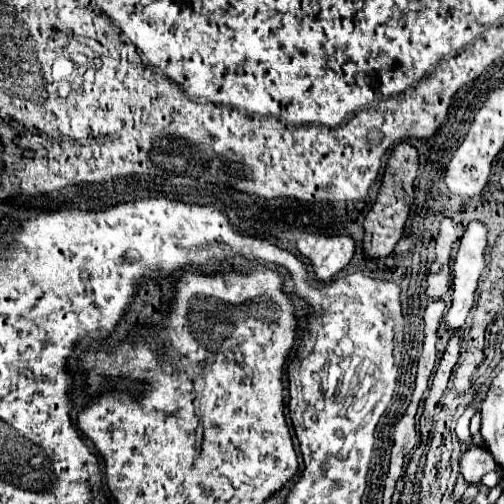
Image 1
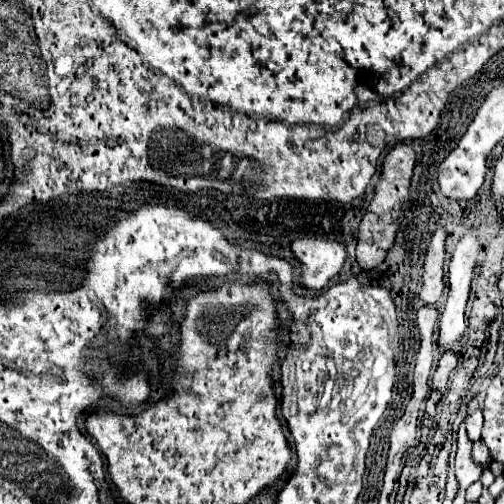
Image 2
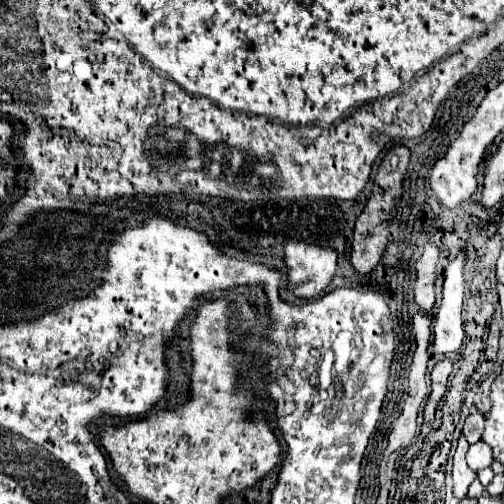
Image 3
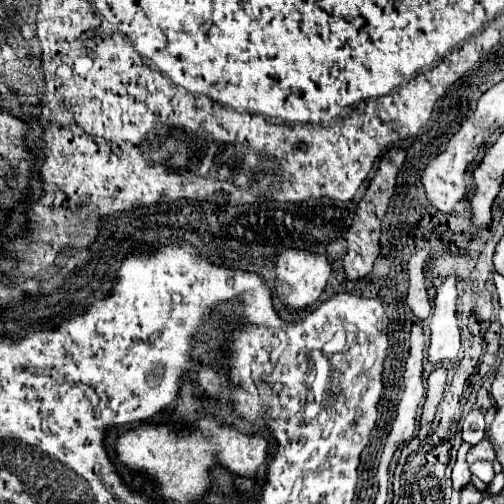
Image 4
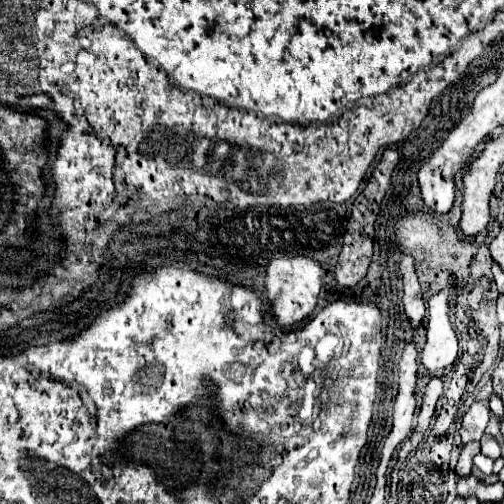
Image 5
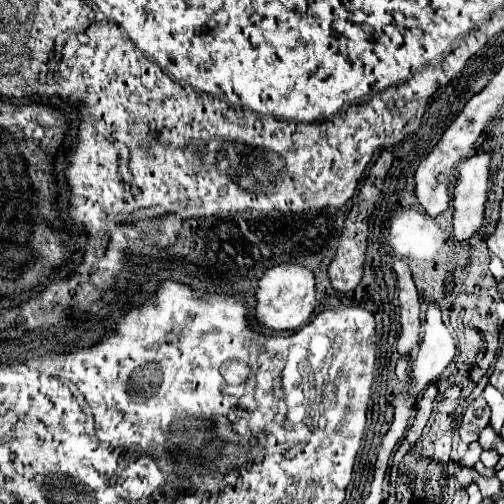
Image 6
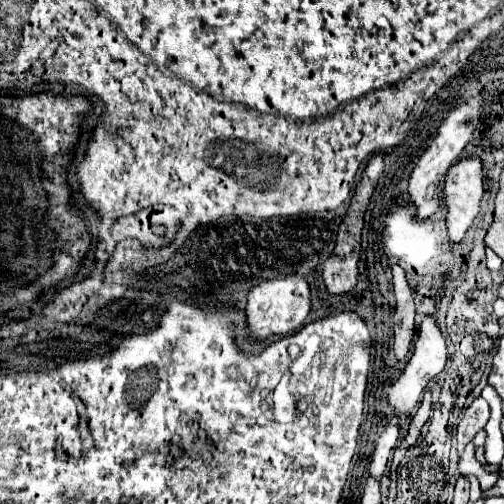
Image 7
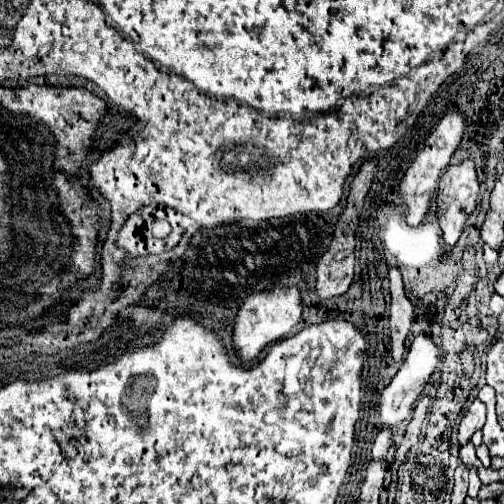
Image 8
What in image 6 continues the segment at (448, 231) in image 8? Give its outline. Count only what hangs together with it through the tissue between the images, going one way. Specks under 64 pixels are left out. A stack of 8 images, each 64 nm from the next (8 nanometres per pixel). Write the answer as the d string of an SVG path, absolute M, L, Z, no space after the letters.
M476 154L458 164L454 204L454 238L468 240L484 224L484 202L492 186L490 154Z

